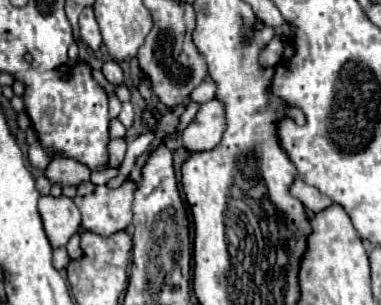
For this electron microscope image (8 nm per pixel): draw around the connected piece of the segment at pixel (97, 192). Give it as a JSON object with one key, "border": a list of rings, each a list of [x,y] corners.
{"border":[[[126,178],[122,182],[122,186],[118,186],[118,188],[110,188],[106,184],[96,186],[90,180],[78,184],[78,194],[74,196],[74,202],[82,212],[84,230],[90,230],[100,236],[110,236],[118,230],[126,230],[132,222],[132,198],[134,198],[136,188],[138,188],[138,182],[134,182],[132,178]]]}

